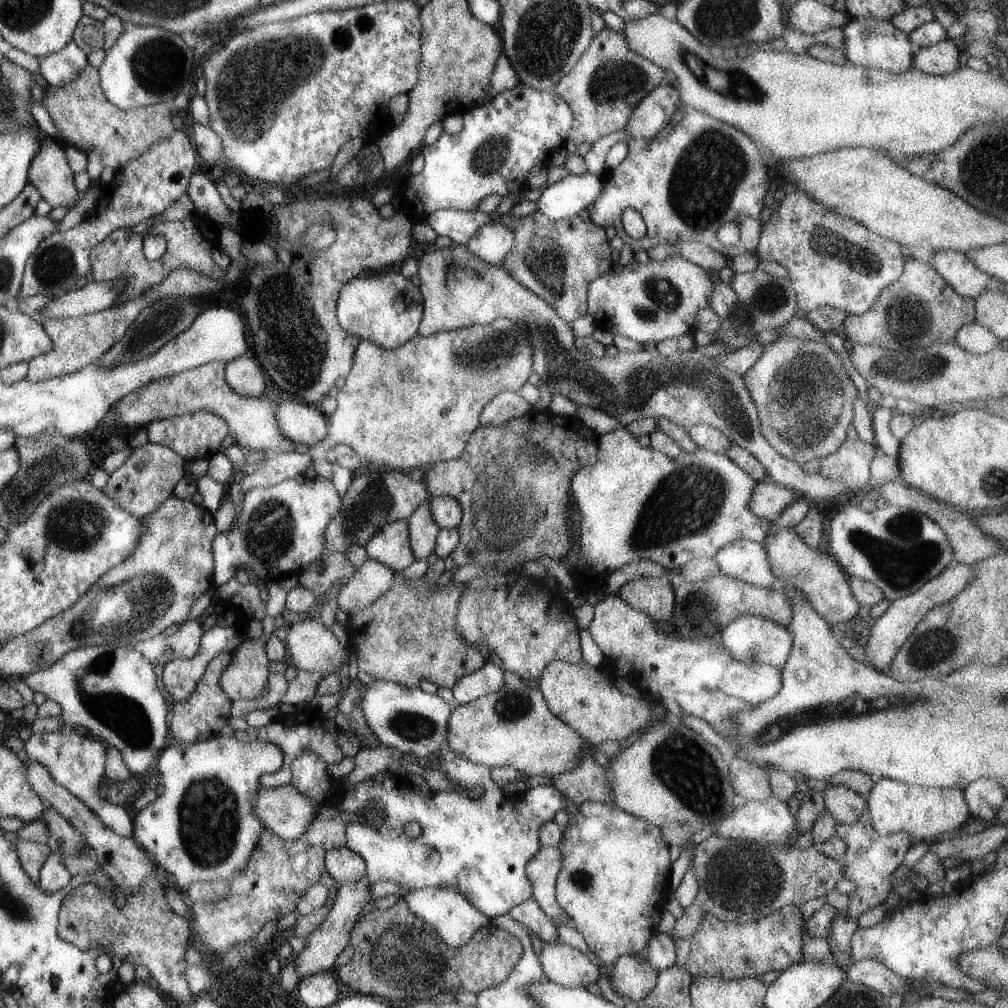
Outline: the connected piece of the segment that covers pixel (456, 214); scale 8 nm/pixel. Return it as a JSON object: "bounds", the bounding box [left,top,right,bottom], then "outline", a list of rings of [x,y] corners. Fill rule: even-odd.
{"bounds":[426,209,493,245],"outline":[[[438,209],[426,216],[427,223],[453,244],[465,245],[493,216],[480,211]]]}

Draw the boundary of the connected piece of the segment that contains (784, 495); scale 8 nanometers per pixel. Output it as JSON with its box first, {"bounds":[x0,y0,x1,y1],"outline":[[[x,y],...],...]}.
{"bounds":[751,480,797,523],"outline":[[[762,480],[751,494],[751,511],[756,513],[758,518],[771,523],[797,500],[797,494],[792,489]]]}

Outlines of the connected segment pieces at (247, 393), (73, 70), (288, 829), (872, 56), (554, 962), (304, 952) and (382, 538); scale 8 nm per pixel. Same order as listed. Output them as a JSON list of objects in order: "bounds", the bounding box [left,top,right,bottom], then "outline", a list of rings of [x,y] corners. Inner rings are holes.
[{"bounds":[224,356,268,397],"outline":[[[244,356],[227,362],[224,378],[234,392],[245,397],[262,397],[268,394],[266,378],[262,378],[262,368],[250,358]]]},{"bounds":[38,40,89,87],"outline":[[[72,40],[63,49],[51,55],[38,57],[39,72],[49,85],[63,87],[86,68],[89,63],[87,54]]]},{"bounds":[252,784,316,841],"outline":[[[287,784],[278,788],[260,787],[252,815],[262,821],[265,830],[291,841],[308,830],[316,814],[315,804],[296,787]]]},{"bounds":[840,16,915,73],"outline":[[[859,16],[850,19],[843,29],[843,48],[840,49],[852,65],[871,69],[884,69],[893,73],[907,71],[913,66],[915,48],[907,34],[899,31],[890,21],[875,19],[872,16]]]},{"bounds":[539,941,601,988],"outline":[[[559,941],[544,943],[539,961],[545,978],[566,988],[586,987],[597,982],[601,976],[598,965],[594,964],[585,953]]]},{"bounds":[291,876,372,979],"outline":[[[367,876],[356,882],[340,884],[325,920],[320,923],[318,930],[312,931],[305,938],[305,947],[298,954],[294,954],[294,957],[291,959],[296,967],[296,974],[300,979],[316,973],[324,973],[336,966],[334,964],[336,958],[342,954],[345,948],[350,947],[349,938],[351,937],[351,930],[356,924],[362,908],[372,899],[369,893],[370,885],[371,882]]]},{"bounds":[365,519,414,573],"outline":[[[407,519],[392,521],[365,544],[369,559],[388,565],[395,573],[400,573],[414,561],[409,541]]]}]

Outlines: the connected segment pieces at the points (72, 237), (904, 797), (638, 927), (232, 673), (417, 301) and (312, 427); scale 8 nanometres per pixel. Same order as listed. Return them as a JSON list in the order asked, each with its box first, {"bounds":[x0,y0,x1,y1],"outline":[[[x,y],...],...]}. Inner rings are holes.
[{"bounds":[17,130,196,298],"outline":[[[185,130],[174,131],[169,137],[154,141],[146,152],[117,169],[111,182],[100,183],[98,188],[100,190],[99,201],[95,213],[88,215],[81,223],[69,230],[56,231],[52,236],[47,236],[28,257],[17,298],[34,296],[34,294],[48,294],[48,296],[57,297],[76,288],[76,279],[90,272],[91,250],[106,239],[111,232],[119,228],[131,229],[146,218],[162,214],[176,200],[186,196],[189,180],[194,174],[194,168],[196,168],[196,152],[194,150]]]},{"bounds":[867,779,971,842],"outline":[[[882,779],[870,789],[867,796],[867,812],[874,830],[881,835],[889,835],[900,831],[907,832],[914,841],[932,842],[946,832],[962,828],[971,817],[964,802],[963,788],[925,787],[909,785],[892,779]]]},{"bounds":[555,801,672,965],"outline":[[[594,801],[585,802],[575,808],[570,808],[570,816],[570,820],[563,828],[561,841],[557,844],[561,854],[561,867],[555,882],[555,899],[557,900],[559,907],[572,919],[571,924],[575,926],[580,934],[582,934],[590,950],[594,952],[604,964],[613,965],[620,956],[626,954],[642,954],[650,937],[656,932],[652,915],[655,910],[658,911],[664,908],[664,902],[666,902],[668,895],[672,894],[669,890],[670,869],[672,863],[670,862],[669,857],[669,847],[663,843],[661,827],[653,825],[651,822],[645,821],[629,812],[623,811],[616,805]]]},{"bounds":[220,632,270,702],"outline":[[[268,632],[263,634],[260,639],[246,639],[235,651],[231,653],[232,660],[230,666],[221,674],[220,686],[232,701],[240,699],[250,702],[252,699],[260,698],[266,694],[268,679],[270,676],[270,661],[266,655],[266,641]]]},{"bounds":[337,273,423,349],"outline":[[[398,273],[358,275],[344,284],[337,298],[338,324],[349,335],[385,349],[397,349],[419,334],[423,312],[420,289]]]},{"bounds":[277,399,327,447],"outline":[[[298,399],[288,402],[277,401],[277,421],[280,432],[294,444],[313,447],[327,435],[327,418],[318,406],[309,405]]]}]

